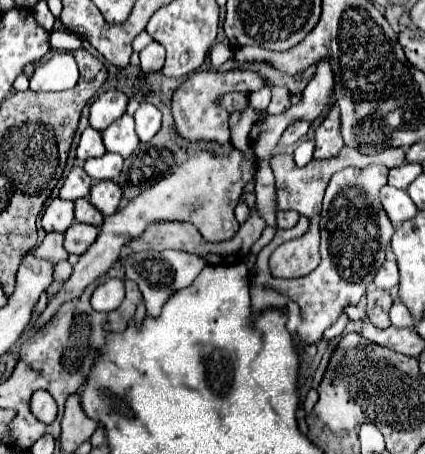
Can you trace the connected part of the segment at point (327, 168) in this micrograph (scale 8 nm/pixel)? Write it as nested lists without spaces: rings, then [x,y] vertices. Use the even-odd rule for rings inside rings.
[[[344,146],[340,150],[340,154],[332,160],[312,160],[308,166],[304,168],[298,168],[292,160],[290,154],[280,154],[280,156],[272,156],[270,160],[270,168],[276,176],[276,196],[274,196],[274,202],[276,202],[276,212],[282,212],[282,210],[296,210],[300,212],[302,216],[308,216],[310,220],[314,220],[316,216],[320,216],[318,212],[322,210],[322,196],[324,196],[324,188],[328,186],[328,180],[334,172],[346,168],[346,166],[356,166],[356,168],[366,168],[366,166],[372,166],[372,164],[384,164],[388,168],[394,168],[394,166],[400,166],[404,164],[404,150],[402,148],[386,148],[374,156],[364,156],[348,146]]]

